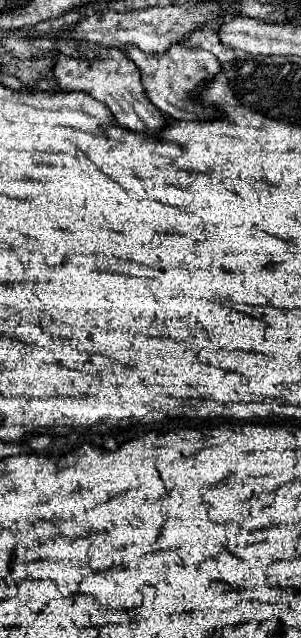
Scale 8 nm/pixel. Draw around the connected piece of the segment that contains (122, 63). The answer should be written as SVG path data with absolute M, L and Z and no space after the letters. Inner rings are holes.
M95 48L95 52L99 56L97 60L85 60L85 58L73 60L69 56L59 56L55 60L55 68L53 68L59 88L65 92L75 92L75 90L87 92L93 98L101 100L111 110L115 122L123 128L129 128L135 132L157 132L157 130L165 128L167 118L147 98L145 88L139 78L139 68L123 52L119 52L115 48L111 48L111 52L105 48Z

